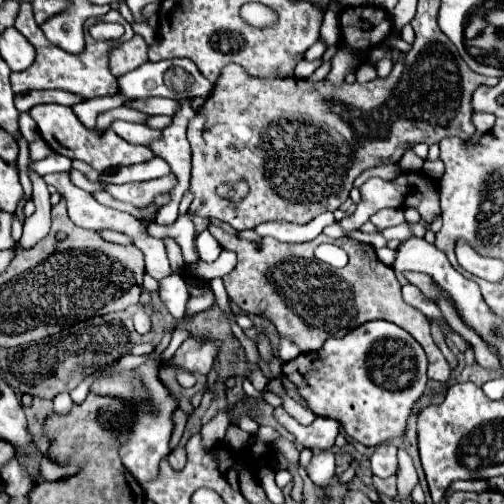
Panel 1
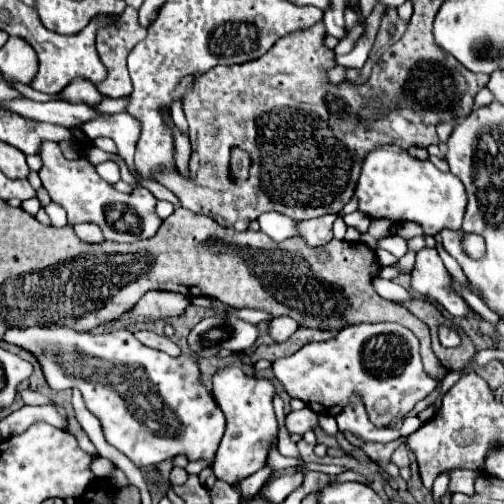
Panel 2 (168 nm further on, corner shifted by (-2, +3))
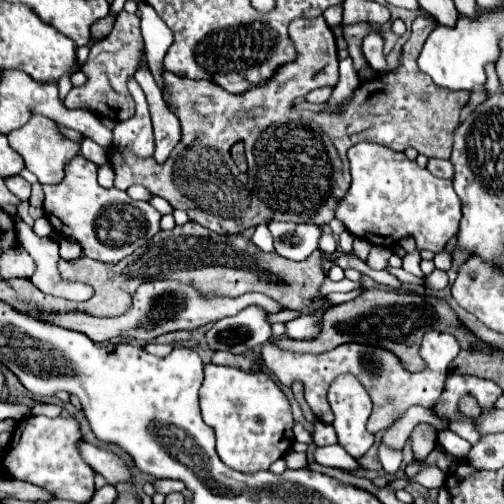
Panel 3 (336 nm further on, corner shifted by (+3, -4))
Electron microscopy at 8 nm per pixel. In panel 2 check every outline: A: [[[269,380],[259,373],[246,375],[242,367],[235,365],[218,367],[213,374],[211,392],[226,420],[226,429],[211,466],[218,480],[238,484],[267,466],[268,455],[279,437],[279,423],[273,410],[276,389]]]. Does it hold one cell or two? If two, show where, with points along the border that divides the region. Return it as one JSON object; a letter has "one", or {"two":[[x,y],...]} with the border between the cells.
{"A":"one"}

